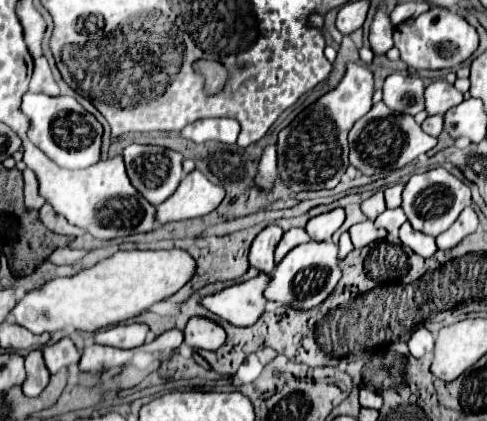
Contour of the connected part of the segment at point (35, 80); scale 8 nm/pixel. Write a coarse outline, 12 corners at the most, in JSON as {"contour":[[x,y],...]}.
{"contour":[[45,56],[35,60],[29,90],[59,96]]}

